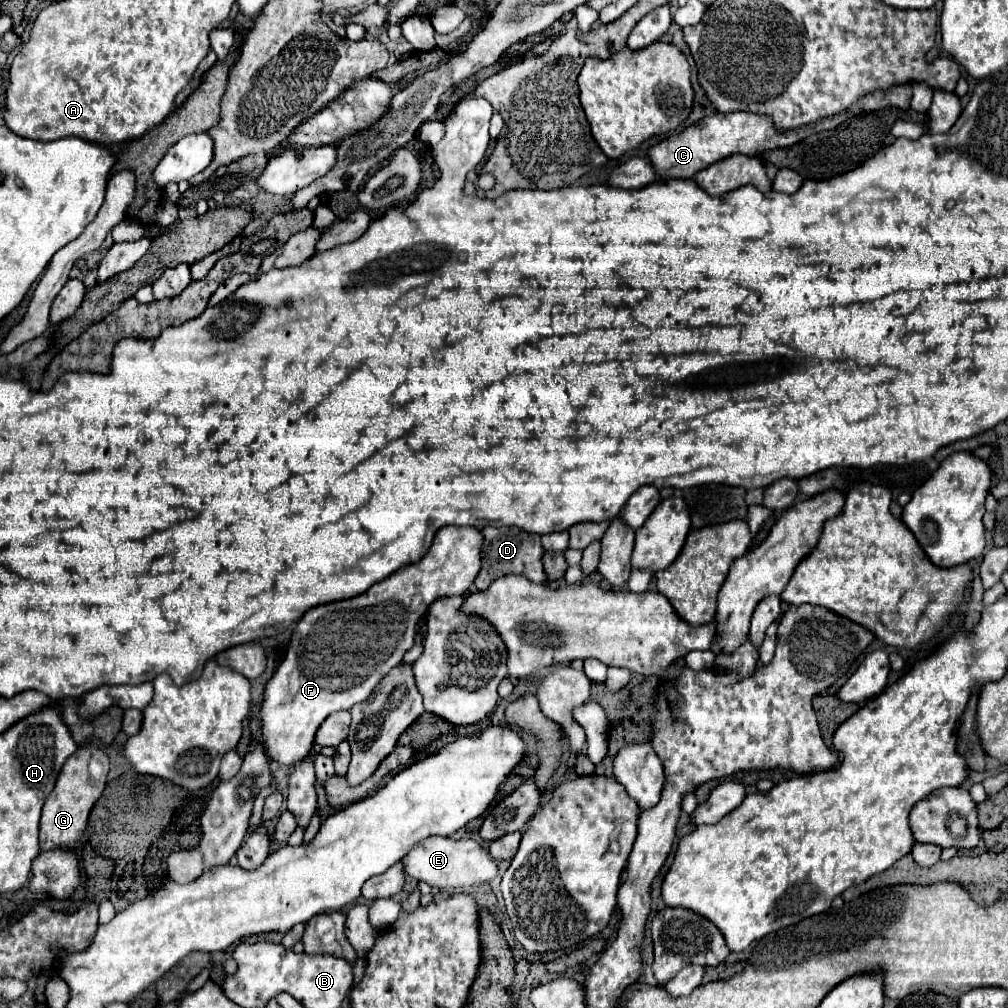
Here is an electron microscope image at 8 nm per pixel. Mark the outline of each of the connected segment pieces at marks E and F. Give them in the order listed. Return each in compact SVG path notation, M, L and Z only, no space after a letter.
M428 837L420 841L404 859L404 873L416 881L424 881L432 887L448 889L448 887L462 887L462 885L480 885L488 883L496 877L496 861L492 855L474 839L450 839L450 837Z
M456 525L442 527L435 535L430 551L423 556L422 561L401 567L400 571L397 570L390 574L390 577L385 577L384 581L372 585L366 593L363 592L358 597L330 602L328 605L325 603L320 607L317 605L314 609L311 607L308 613L303 613L304 617L298 621L292 633L284 661L264 687L264 701L258 713L258 717L262 719L260 743L272 761L278 761L280 765L294 765L302 761L310 753L314 745L314 735L322 721L334 711L350 709L356 703L366 701L374 687L380 683L380 679L402 661L406 651L414 645L418 619L424 615L428 605L440 597L468 593L480 571L484 537L475 526Z

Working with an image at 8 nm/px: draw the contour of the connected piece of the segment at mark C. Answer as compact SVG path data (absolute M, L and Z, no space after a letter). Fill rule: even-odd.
M716 113L710 117L700 119L698 123L690 125L688 129L684 129L680 135L670 135L668 139L660 141L658 145L654 145L648 153L658 177L674 177L674 179L692 179L698 171L702 171L704 167L726 159L734 153L744 153L744 155L760 155L766 153L770 149L780 149L780 147L790 147L794 143L798 143L802 139L802 129L796 131L780 131L774 127L772 119L768 119L766 115L756 115L756 113Z

